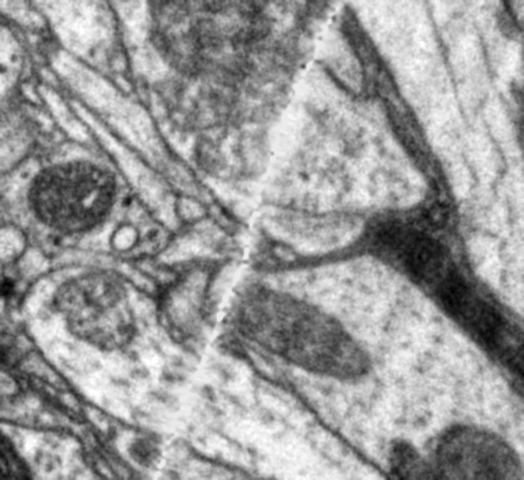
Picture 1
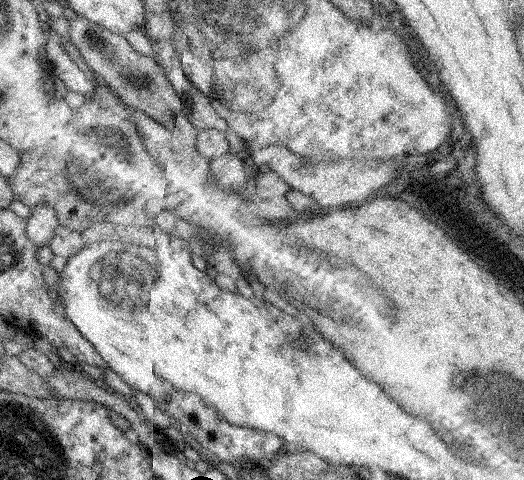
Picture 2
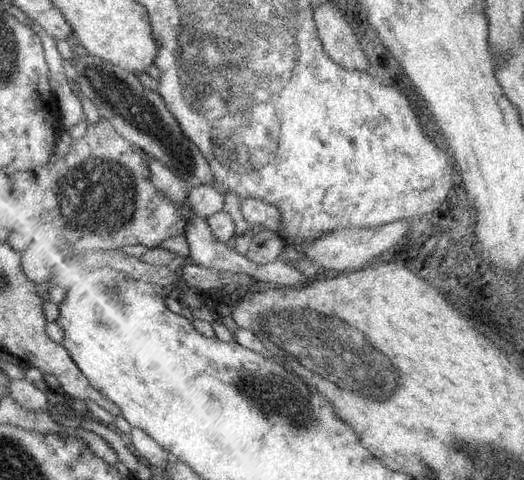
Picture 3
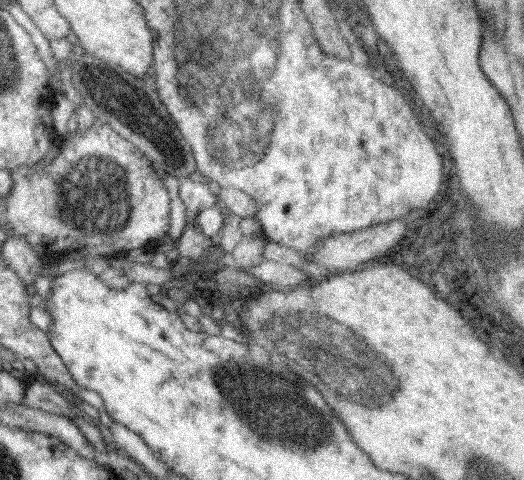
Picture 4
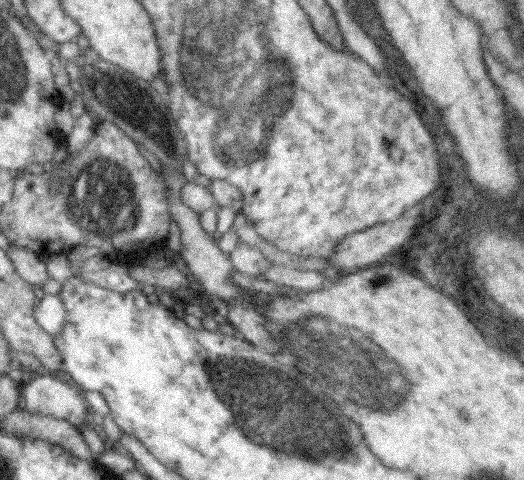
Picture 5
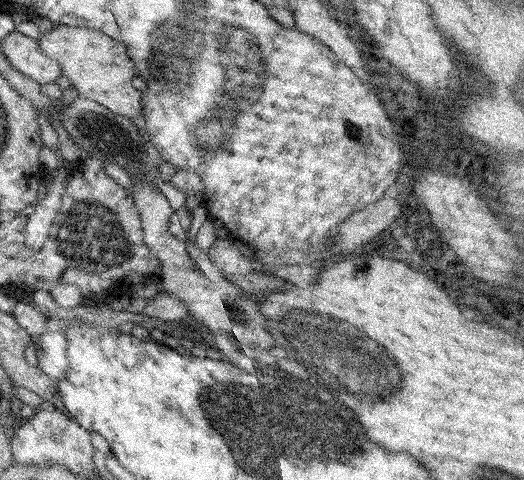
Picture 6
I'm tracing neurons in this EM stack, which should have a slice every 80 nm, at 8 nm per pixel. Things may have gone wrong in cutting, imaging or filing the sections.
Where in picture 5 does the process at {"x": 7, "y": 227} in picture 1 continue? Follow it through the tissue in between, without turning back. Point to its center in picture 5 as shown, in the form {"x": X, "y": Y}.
{"x": 29, "y": 266}

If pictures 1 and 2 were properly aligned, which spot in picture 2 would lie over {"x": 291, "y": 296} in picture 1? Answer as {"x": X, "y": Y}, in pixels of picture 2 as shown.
{"x": 306, "y": 243}

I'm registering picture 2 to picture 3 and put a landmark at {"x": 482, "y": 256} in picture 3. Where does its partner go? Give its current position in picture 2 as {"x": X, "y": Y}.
{"x": 489, "y": 190}

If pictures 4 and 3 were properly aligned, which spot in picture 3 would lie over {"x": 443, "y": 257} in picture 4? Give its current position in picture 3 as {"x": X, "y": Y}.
{"x": 454, "y": 255}

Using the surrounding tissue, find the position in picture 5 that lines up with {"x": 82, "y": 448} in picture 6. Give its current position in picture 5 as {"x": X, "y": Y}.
{"x": 84, "y": 411}

